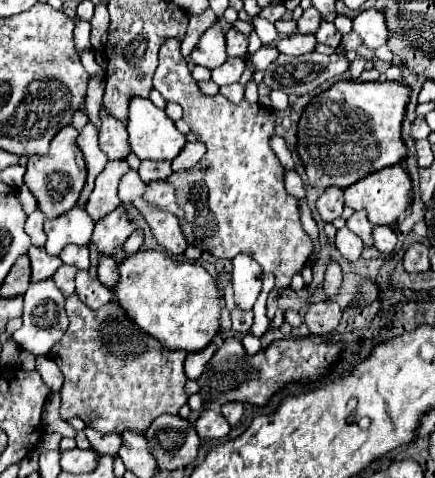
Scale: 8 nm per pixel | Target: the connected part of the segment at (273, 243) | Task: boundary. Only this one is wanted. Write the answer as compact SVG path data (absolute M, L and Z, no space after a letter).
M165 40L165 44L161 46L159 66L153 76L153 88L159 90L165 100L177 102L183 108L183 120L197 134L199 142L205 144L207 152L193 168L173 172L165 180L147 182L143 200L165 212L173 212L189 246L201 248L217 260L231 260L233 256L245 252L263 268L265 274L275 276L277 288L289 288L293 274L297 274L311 256L311 238L301 226L299 200L287 194L283 186L283 166L269 148L269 136L275 132L273 110L263 108L261 104L249 104L247 100L233 104L221 94L205 96L203 92L199 92L199 88L195 88L195 80L191 78L187 62L179 52L177 40Z

